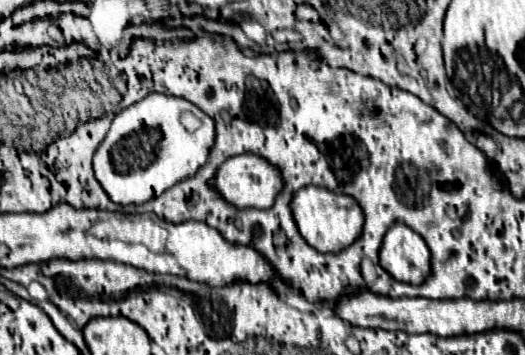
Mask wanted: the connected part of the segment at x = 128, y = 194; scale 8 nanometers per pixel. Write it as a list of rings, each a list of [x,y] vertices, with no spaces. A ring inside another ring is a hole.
[[[150,93],[142,101],[122,109],[112,119],[104,141],[94,153],[92,169],[96,181],[114,203],[140,205],[152,199],[152,195],[160,195],[174,183],[194,175],[206,163],[212,145],[214,121],[208,115],[202,115],[202,111],[194,107],[194,103],[182,97]],[[184,109],[200,117],[202,125],[198,131],[190,133],[182,127],[180,111]]]

